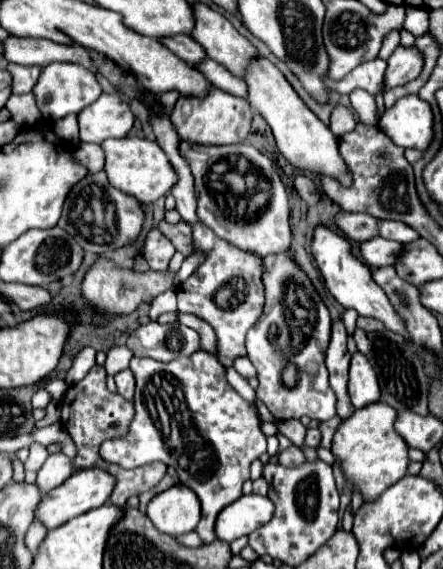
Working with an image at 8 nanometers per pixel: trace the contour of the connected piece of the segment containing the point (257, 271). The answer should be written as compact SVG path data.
M203 223L193 225L195 251L205 251L205 263L177 287L177 305L183 313L193 313L207 321L217 335L217 359L223 367L233 367L237 357L245 357L245 333L257 323L263 311L263 283L261 283L261 261L241 251L227 241L215 237Z

